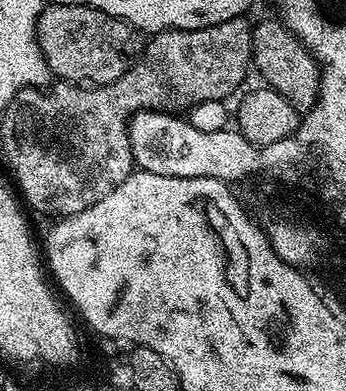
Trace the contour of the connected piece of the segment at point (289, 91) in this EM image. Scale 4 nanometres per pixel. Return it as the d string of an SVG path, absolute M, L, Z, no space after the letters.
M278 18L263 19L251 29L251 63L259 70L264 84L281 93L285 101L292 103L296 111L306 113L319 98L319 65L311 58L307 46L284 27Z

